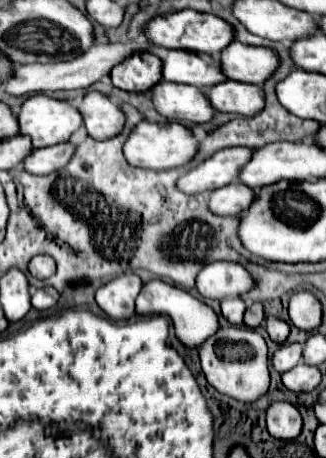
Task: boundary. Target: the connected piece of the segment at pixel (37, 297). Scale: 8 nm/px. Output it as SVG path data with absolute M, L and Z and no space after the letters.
M47 285L47 287L41 287L41 289L35 291L35 295L31 297L31 305L33 305L35 309L39 309L39 311L45 311L45 309L55 307L57 299L59 299L57 289L53 289L53 287Z

